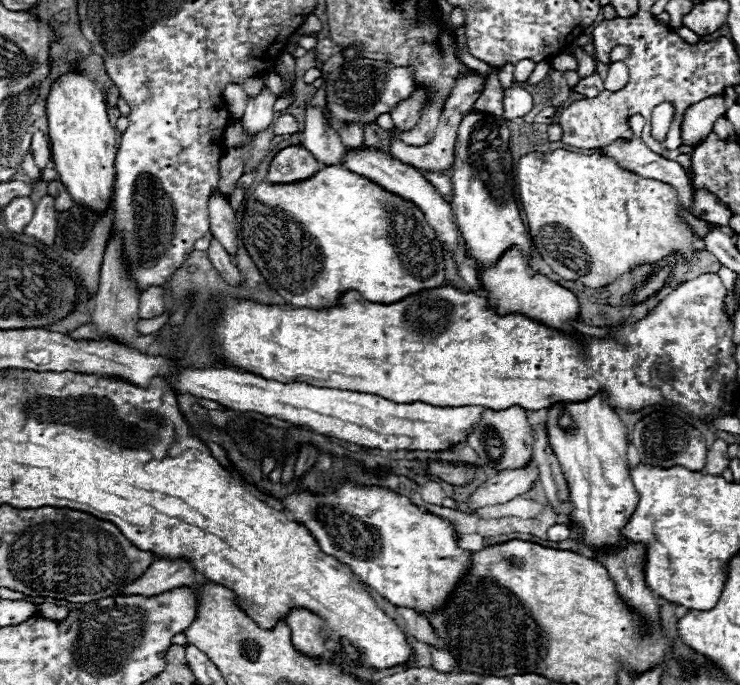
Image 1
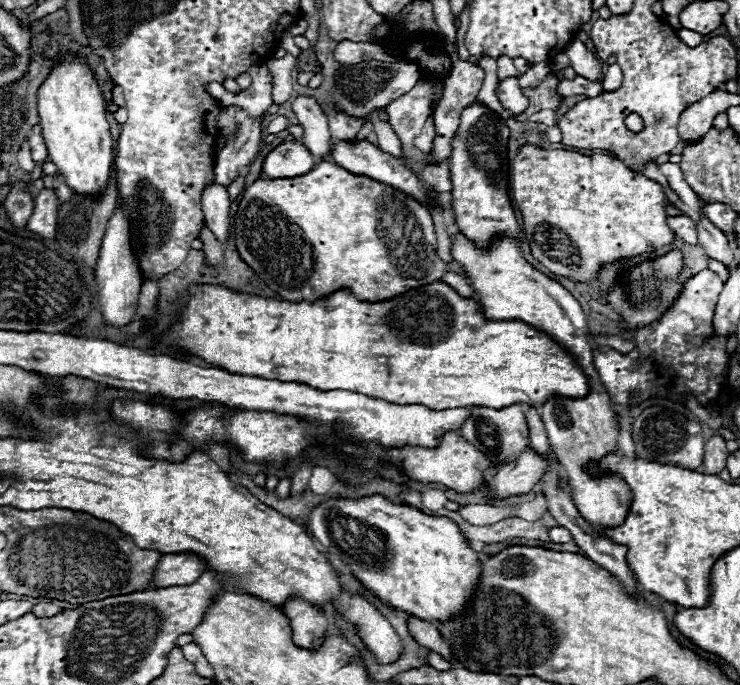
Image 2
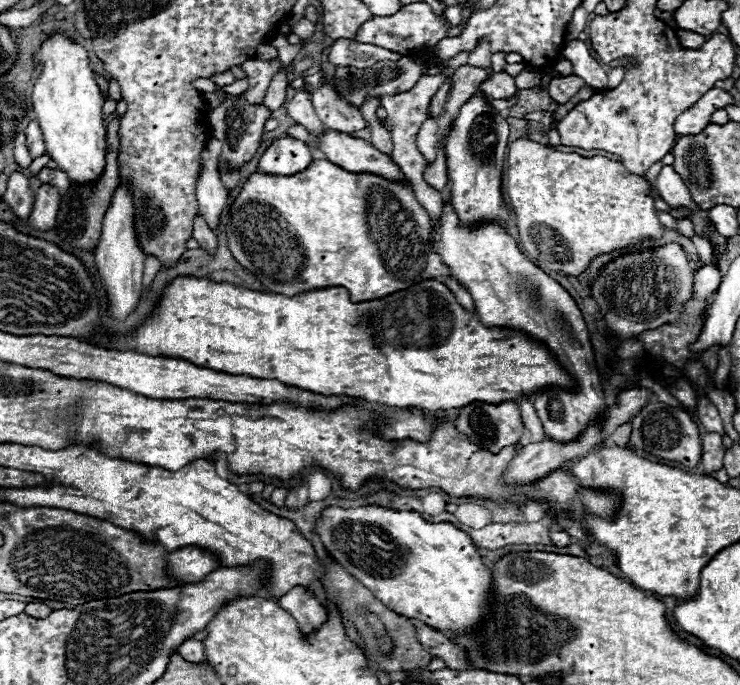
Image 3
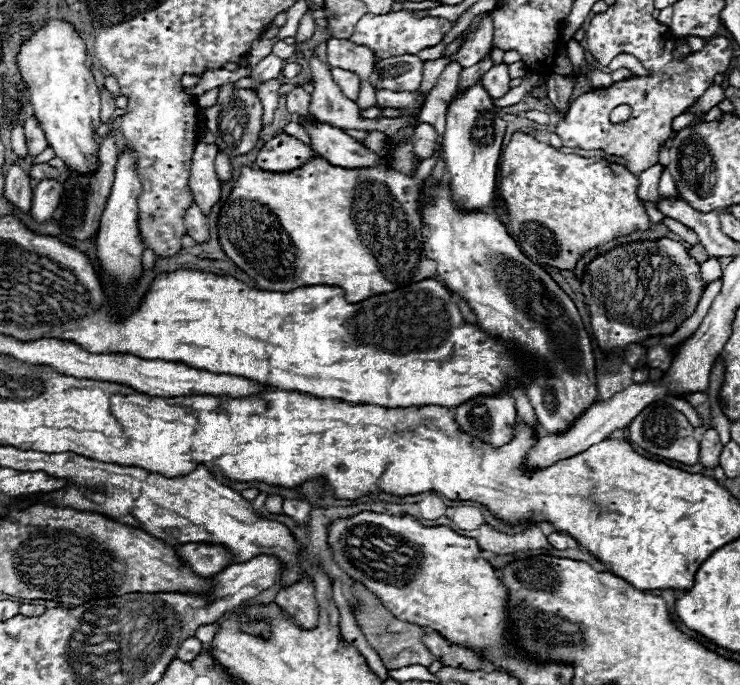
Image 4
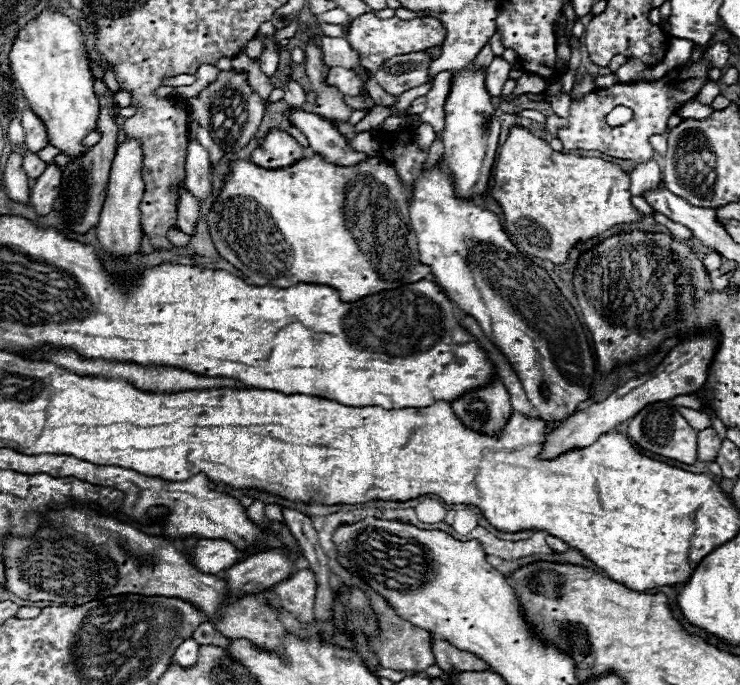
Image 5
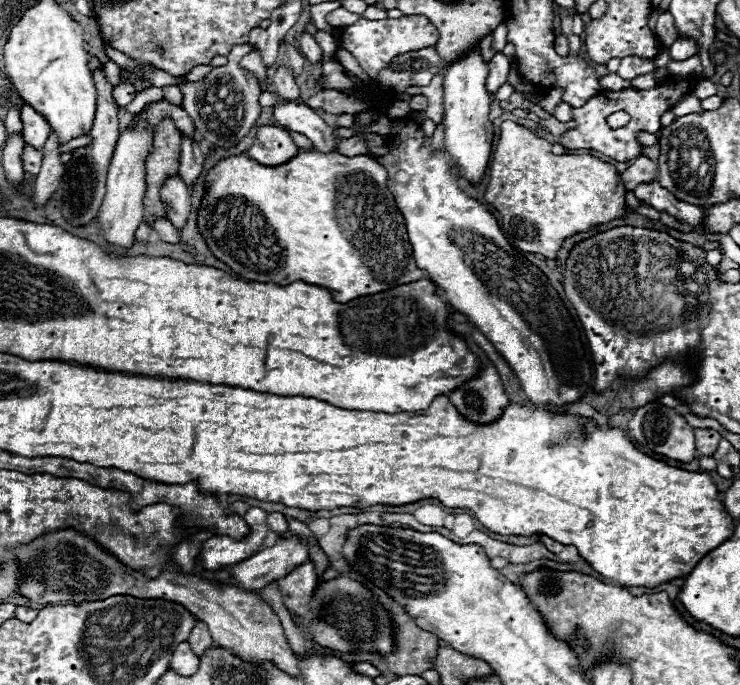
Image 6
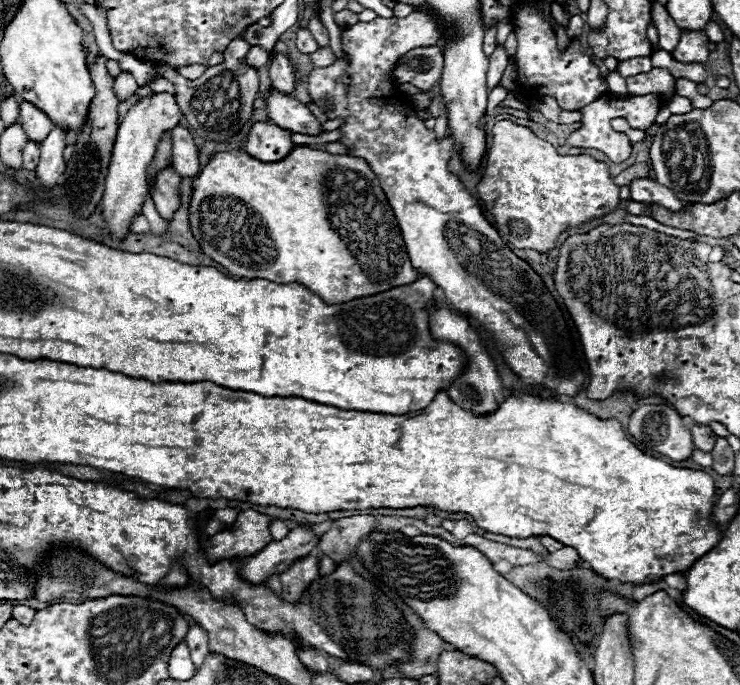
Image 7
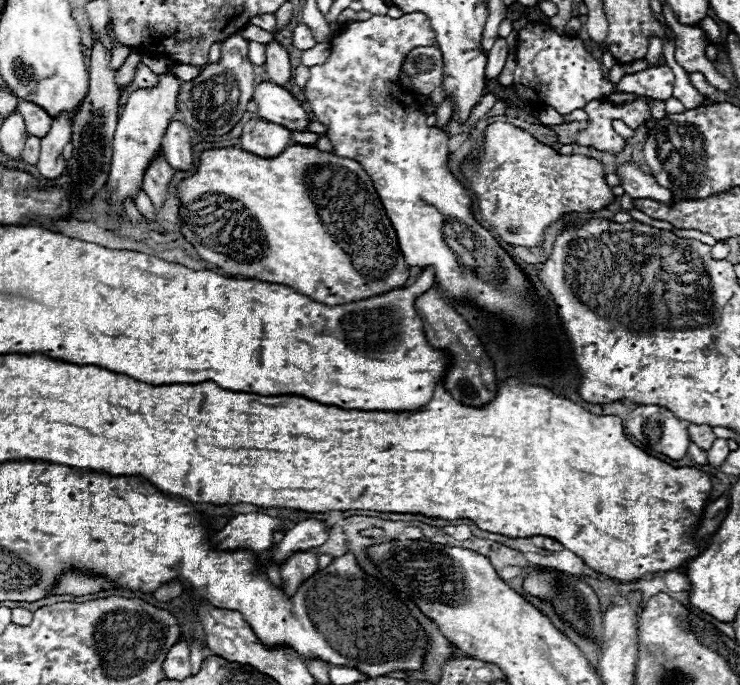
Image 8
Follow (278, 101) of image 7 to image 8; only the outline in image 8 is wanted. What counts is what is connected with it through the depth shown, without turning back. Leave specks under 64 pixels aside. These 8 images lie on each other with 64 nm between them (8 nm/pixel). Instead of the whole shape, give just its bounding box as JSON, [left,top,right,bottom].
[252,82,308,130]

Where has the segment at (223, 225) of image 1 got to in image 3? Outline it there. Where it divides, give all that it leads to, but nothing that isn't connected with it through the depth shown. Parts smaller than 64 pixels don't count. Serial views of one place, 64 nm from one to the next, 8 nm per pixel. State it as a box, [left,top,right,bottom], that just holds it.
[196,138,228,230]

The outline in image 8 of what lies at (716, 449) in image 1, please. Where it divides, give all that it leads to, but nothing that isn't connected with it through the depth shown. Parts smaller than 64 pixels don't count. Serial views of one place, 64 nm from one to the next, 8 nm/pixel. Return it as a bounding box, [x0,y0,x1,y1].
[688,424,716,450]

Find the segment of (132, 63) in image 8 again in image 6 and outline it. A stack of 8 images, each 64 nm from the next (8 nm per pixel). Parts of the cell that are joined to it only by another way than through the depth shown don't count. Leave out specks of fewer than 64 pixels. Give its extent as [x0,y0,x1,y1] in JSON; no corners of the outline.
[114,80,136,106]

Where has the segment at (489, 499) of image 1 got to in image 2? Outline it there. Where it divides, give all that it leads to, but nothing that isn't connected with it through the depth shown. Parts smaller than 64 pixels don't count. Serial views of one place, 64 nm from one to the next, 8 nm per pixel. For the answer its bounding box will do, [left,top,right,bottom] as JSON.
[490,448,558,498]

